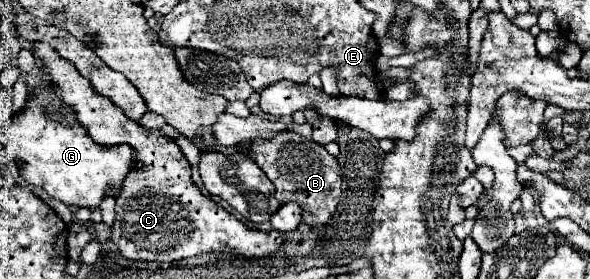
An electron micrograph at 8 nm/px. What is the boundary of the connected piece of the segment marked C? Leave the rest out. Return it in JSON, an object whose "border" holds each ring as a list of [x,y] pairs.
{"border":[[[35,42],[33,48],[35,48],[35,56],[39,56],[45,62],[45,72],[51,78],[51,82],[59,88],[59,96],[63,96],[65,104],[71,104],[75,108],[79,122],[89,130],[91,138],[97,144],[107,144],[107,146],[129,144],[135,152],[135,156],[133,156],[135,166],[131,168],[131,172],[127,174],[127,180],[123,182],[123,188],[119,190],[117,204],[115,204],[115,224],[111,228],[113,230],[111,238],[125,258],[147,260],[147,262],[149,260],[173,262],[173,260],[197,256],[201,252],[233,252],[233,254],[253,258],[253,256],[269,256],[279,250],[283,240],[277,232],[267,234],[267,232],[247,228],[235,216],[231,216],[227,210],[223,210],[215,200],[211,200],[199,192],[199,188],[191,180],[191,166],[189,166],[187,158],[183,156],[179,146],[173,144],[173,140],[169,136],[155,132],[155,130],[147,130],[135,120],[127,120],[127,116],[123,116],[123,112],[119,112],[119,108],[115,108],[107,98],[95,96],[95,90],[91,88],[91,84],[87,84],[87,80],[83,76],[79,76],[79,72],[75,72],[75,66],[71,62],[59,58],[57,52],[53,52],[53,48],[49,48],[47,42]]]}

